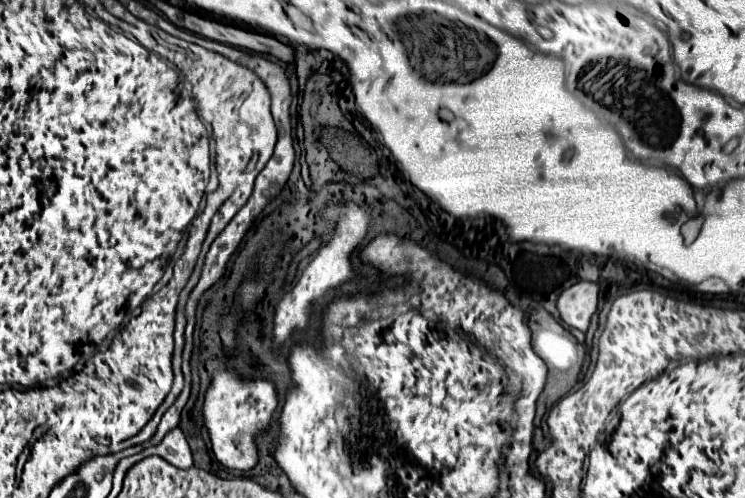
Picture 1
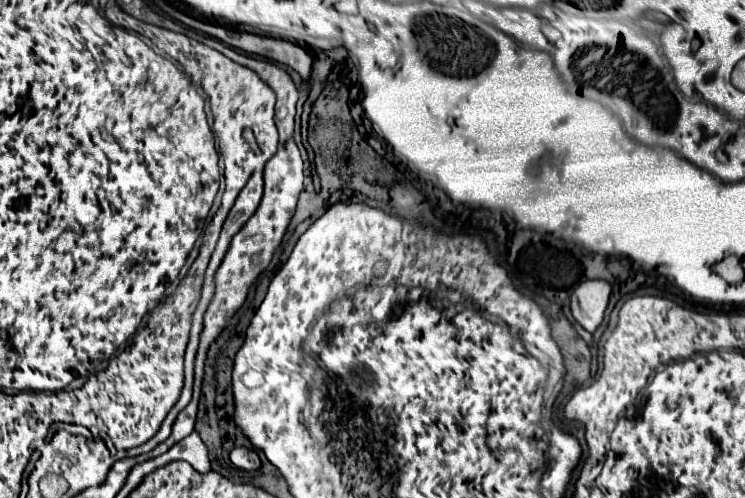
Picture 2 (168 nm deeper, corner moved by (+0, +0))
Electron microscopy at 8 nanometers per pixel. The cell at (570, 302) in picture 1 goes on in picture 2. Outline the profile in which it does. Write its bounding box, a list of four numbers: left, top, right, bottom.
[570,281,612,333]

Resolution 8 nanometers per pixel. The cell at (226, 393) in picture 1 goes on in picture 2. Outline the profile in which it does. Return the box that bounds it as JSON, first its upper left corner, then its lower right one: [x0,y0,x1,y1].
[230,447,260,471]

